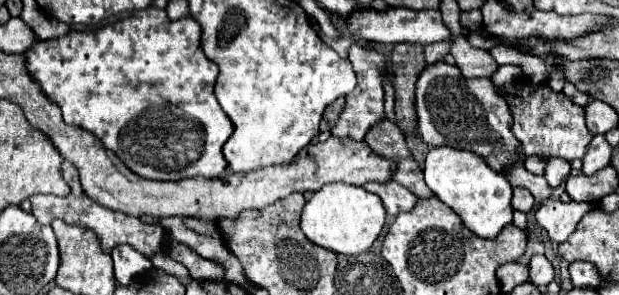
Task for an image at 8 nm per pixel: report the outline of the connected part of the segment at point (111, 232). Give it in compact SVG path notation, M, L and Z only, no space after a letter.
M64 161L62 163L62 175L64 179L68 181L70 185L70 195L66 197L56 197L56 195L34 195L30 197L30 203L32 203L32 215L38 219L38 223L42 225L50 225L52 219L62 219L70 225L80 225L80 227L86 227L86 229L92 229L98 237L100 237L100 243L102 243L102 249L106 249L106 253L110 253L116 245L120 243L128 243L132 245L134 249L138 249L140 253L144 253L146 257L152 257L154 253L162 251L164 247L164 241L166 241L166 231L162 229L162 225L158 223L144 223L142 219L138 217L132 217L132 215L126 215L122 211L112 211L108 207L102 207L100 203L92 201L80 187L80 181L78 181L78 171L74 169L74 165L70 161Z

